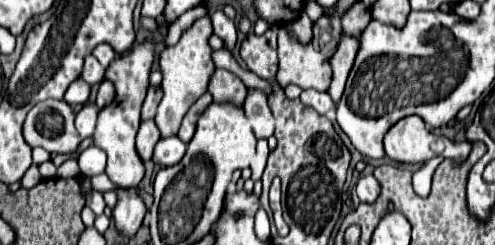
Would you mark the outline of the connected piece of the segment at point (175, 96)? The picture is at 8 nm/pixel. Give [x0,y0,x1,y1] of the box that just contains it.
[155,17,215,137]

